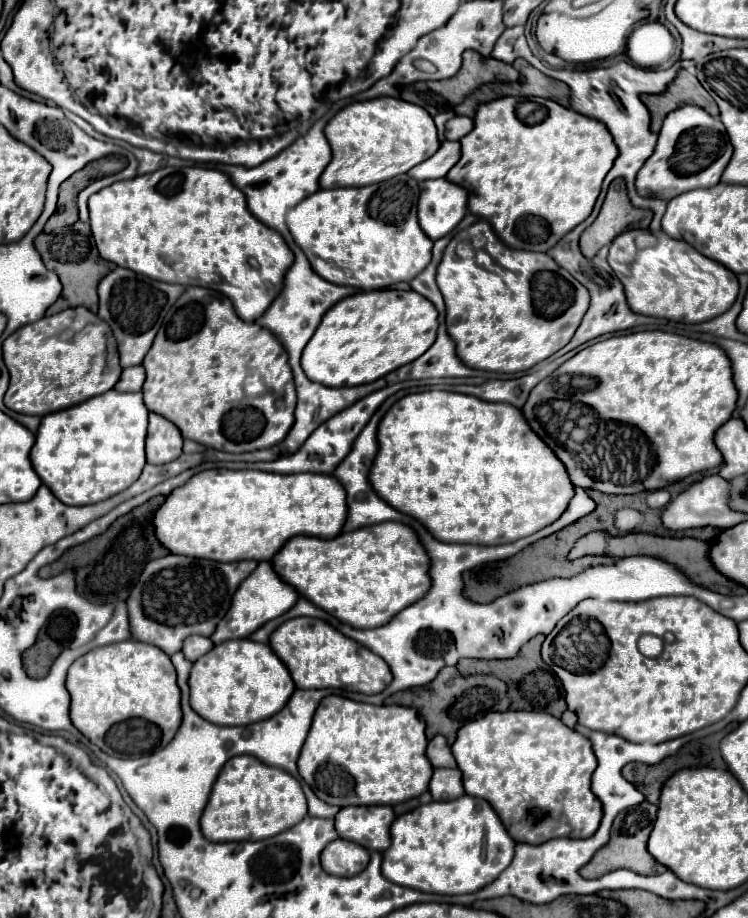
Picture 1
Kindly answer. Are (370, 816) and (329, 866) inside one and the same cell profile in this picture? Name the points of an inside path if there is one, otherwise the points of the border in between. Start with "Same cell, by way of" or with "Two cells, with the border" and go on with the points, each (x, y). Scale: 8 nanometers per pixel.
Two cells, with the border (339, 838), (347, 839), (348, 841), (355, 841), (358, 845), (365, 847), (366, 849), (368, 849), (369, 852), (371, 852)

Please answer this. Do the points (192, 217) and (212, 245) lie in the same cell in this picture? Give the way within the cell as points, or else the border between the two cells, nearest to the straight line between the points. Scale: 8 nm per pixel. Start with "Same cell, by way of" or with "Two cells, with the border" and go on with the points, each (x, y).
Same cell, by way of (207, 233)

